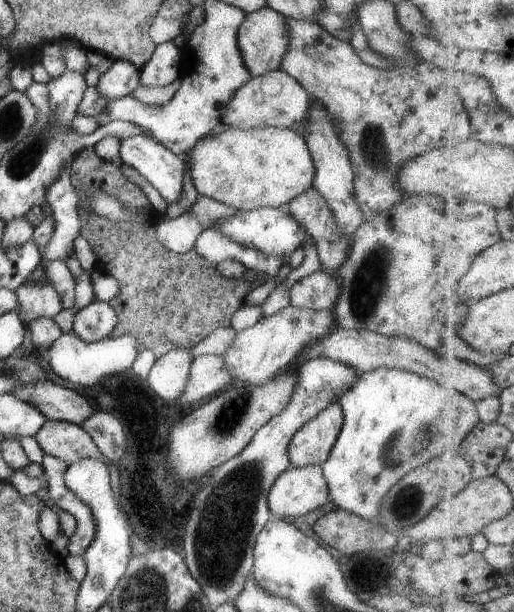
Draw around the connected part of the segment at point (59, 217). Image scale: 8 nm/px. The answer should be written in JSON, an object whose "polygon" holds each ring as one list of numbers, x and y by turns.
{"polygon":[[66,166,59,171,59,174,52,180,48,189,45,191,45,200,51,207,53,218,53,232,51,238,45,243,41,250,41,261,55,260,65,262,65,259,72,254,73,241,79,235,79,226,81,219,81,200,76,195,75,189,72,187,70,178,70,166]]}

